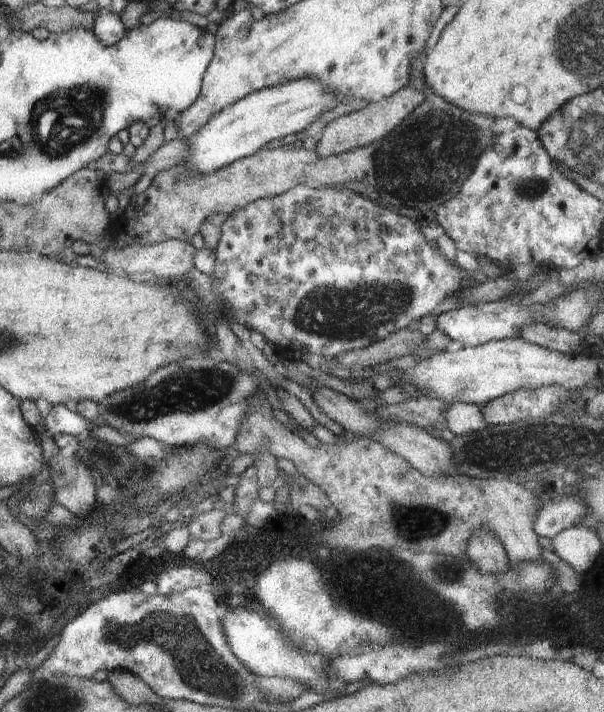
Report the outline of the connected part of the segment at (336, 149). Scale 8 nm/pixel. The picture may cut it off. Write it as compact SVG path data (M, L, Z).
M409 84L388 98L384 97L383 100L370 103L366 108L336 118L333 122L328 123L322 131L322 138L319 138L317 143L316 154L320 158L328 158L378 142L400 126L422 102L424 102L424 93Z

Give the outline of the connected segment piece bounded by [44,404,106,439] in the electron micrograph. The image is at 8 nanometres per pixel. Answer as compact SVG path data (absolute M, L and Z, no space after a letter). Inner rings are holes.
M53 405L44 420L44 430L50 438L58 434L73 434L77 439L88 432L92 424L106 424L106 418L98 415L94 422L88 422L80 414L70 411L66 405Z

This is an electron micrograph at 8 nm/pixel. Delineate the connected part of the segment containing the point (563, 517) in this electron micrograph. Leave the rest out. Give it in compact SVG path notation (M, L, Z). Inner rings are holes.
M561 495L558 502L550 505L541 505L536 512L534 532L546 538L552 538L564 529L576 527L586 516L584 498L580 500L576 495Z

